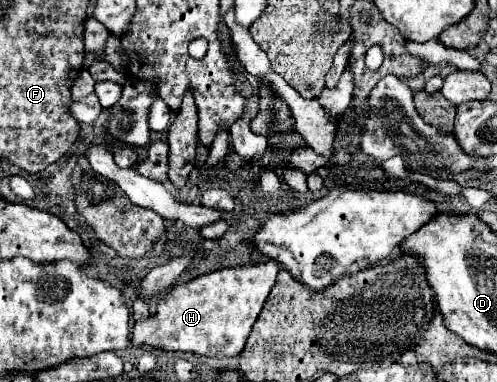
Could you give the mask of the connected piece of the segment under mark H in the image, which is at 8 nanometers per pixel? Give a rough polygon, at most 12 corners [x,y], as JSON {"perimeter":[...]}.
{"perimeter":[[274,259],[174,285],[134,345],[234,359]]}

